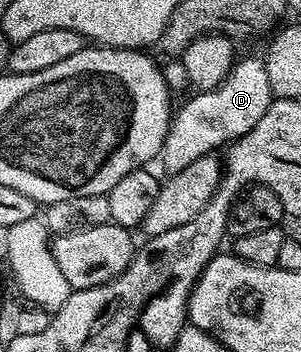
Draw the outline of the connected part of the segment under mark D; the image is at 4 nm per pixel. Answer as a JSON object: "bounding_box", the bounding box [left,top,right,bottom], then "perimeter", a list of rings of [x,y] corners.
{"bounding_box":[161,57,273,173],"perimeter":[[[259,57],[240,58],[225,77],[225,81],[221,81],[221,85],[192,96],[192,99],[184,101],[180,111],[178,108],[174,112],[171,128],[167,130],[163,142],[161,160],[163,159],[164,165],[168,167],[166,170],[171,173],[193,165],[197,157],[218,152],[249,133],[249,129],[253,129],[253,125],[257,125],[257,121],[265,117],[265,109],[269,109],[273,98],[269,89],[269,73],[265,71],[263,59]]]}

